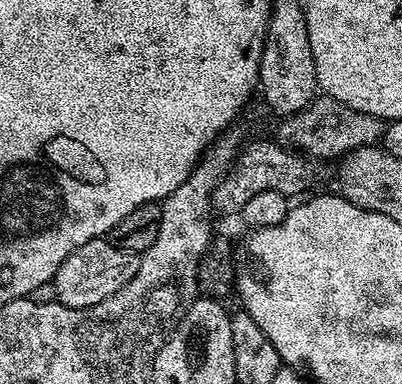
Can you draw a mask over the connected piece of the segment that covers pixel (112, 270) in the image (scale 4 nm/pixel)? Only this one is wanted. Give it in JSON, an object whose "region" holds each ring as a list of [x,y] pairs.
{"region":[[[107,238],[92,239],[86,245],[74,249],[74,253],[62,261],[54,280],[56,299],[67,307],[98,305],[98,301],[106,301],[106,297],[122,289],[122,285],[126,285],[126,281],[138,273],[139,264],[140,255],[137,252],[122,249]]]}

